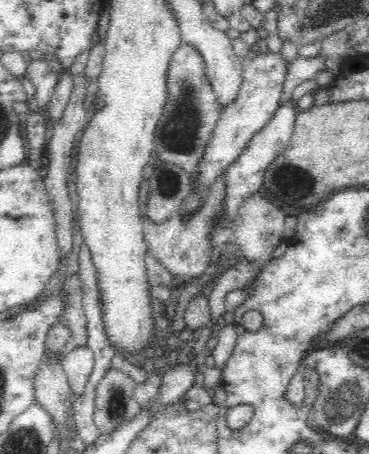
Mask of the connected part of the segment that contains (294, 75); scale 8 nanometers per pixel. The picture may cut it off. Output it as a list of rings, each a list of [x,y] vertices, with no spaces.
[[[318,53],[314,57],[301,57],[301,55],[297,54],[295,59],[291,61],[291,65],[289,65],[280,103],[291,97],[291,93],[293,93],[293,89],[297,85],[301,85],[306,79],[311,79],[317,71],[325,69],[325,63],[327,63],[325,54]]]

